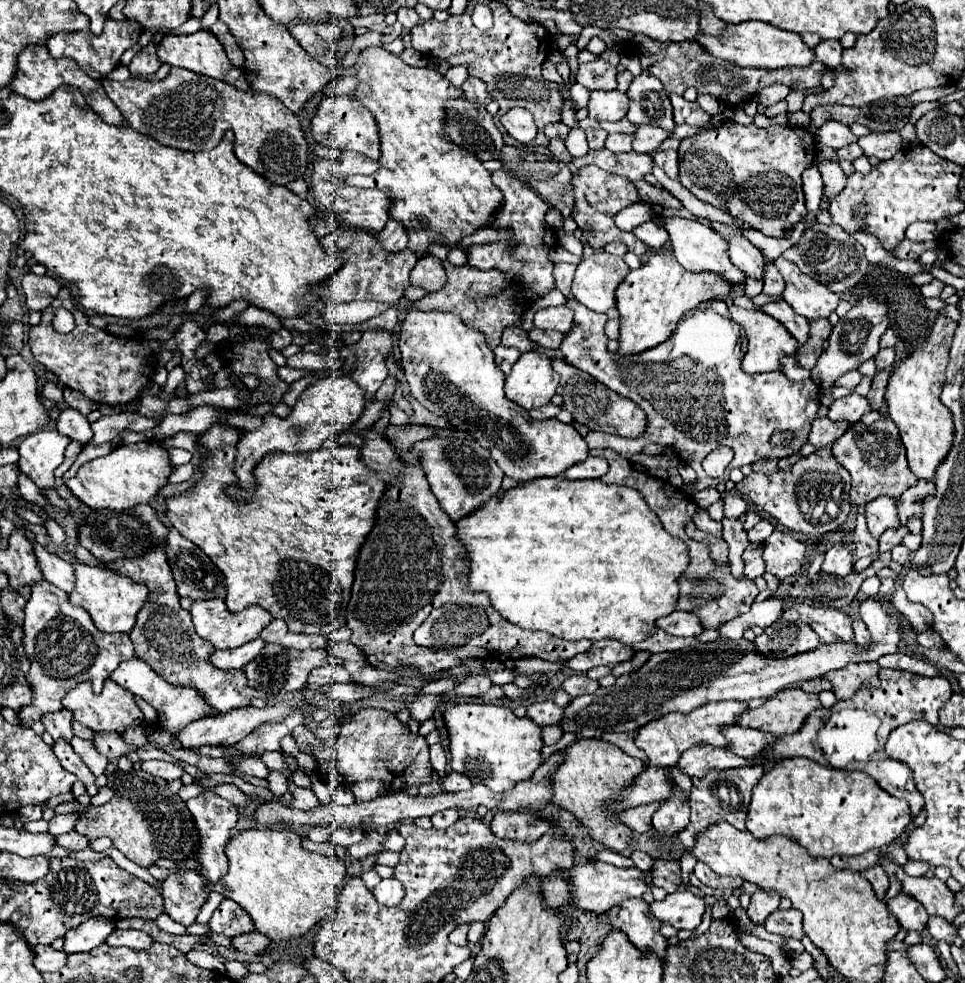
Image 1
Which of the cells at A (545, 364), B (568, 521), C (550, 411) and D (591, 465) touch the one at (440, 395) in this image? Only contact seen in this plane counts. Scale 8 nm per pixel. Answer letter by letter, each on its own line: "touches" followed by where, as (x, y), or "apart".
A: touches (512, 400)
B: touches (540, 476)
C: touches (538, 419)
D: touches (574, 464)

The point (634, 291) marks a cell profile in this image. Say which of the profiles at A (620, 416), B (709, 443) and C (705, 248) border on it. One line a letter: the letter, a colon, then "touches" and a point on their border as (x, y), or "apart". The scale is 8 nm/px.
A: apart
B: touches (657, 344)
C: touches (699, 271)

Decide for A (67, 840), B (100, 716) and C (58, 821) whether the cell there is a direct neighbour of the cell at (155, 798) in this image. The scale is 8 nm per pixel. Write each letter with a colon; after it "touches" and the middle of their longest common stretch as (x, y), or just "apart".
A: touches (82, 833)
B: apart
C: touches (76, 820)

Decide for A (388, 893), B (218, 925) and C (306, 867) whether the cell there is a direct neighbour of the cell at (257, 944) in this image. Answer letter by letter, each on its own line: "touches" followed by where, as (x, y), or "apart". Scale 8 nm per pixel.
A: apart
B: touches (243, 934)
C: touches (265, 936)

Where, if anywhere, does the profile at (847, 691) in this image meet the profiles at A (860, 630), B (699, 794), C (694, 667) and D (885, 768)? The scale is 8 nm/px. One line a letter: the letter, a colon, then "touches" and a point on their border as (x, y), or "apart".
A: apart
B: apart
C: touches (850, 663)
D: touches (864, 684)

